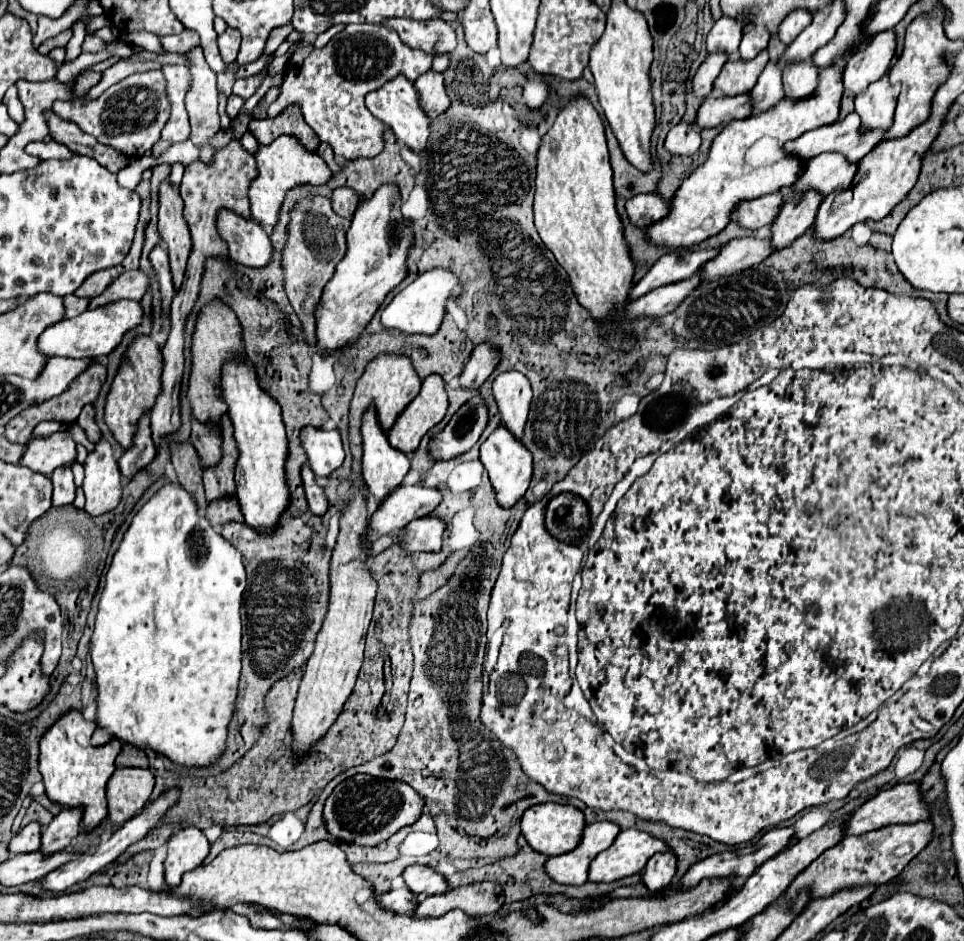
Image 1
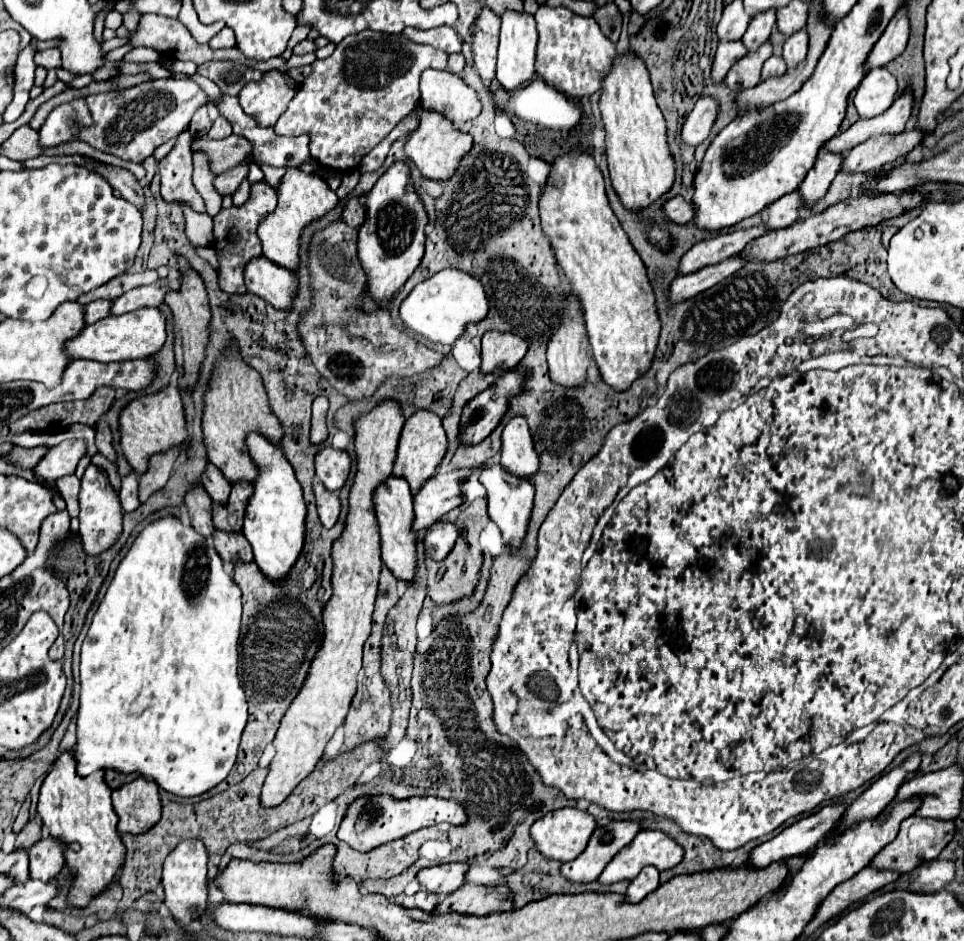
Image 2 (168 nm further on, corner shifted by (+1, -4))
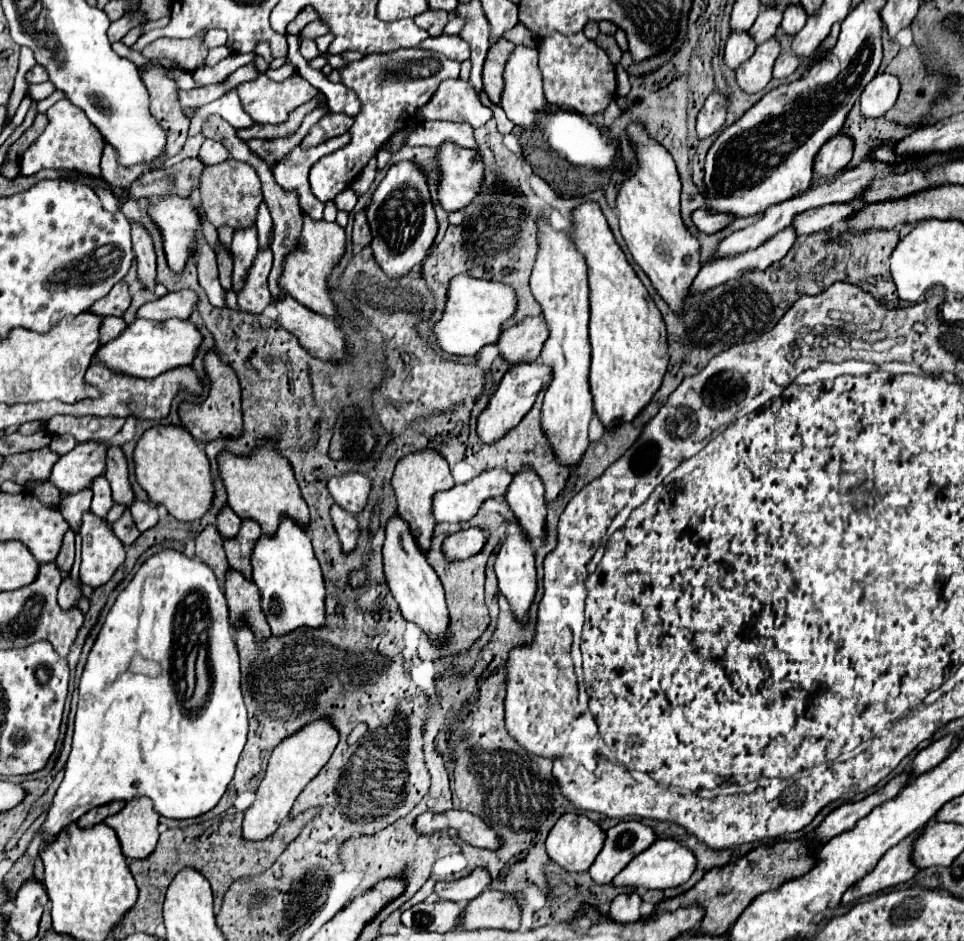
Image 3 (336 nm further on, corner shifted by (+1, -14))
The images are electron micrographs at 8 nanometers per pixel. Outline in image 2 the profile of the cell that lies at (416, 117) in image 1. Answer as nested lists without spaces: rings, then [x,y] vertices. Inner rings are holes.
[[[416,104],[418,114],[418,128],[412,130],[406,138],[404,152],[406,156],[416,164],[416,168],[422,172],[422,176],[432,180],[446,180],[454,174],[460,158],[472,148],[472,138],[468,134],[458,132],[448,118],[444,118],[440,112],[424,110],[420,104]]]

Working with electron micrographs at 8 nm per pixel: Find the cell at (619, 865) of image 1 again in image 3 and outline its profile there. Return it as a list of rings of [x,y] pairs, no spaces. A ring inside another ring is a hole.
[[[660,838],[648,850],[634,856],[634,860],[612,880],[612,884],[646,888],[646,890],[650,890],[650,888],[664,890],[664,888],[674,888],[674,886],[684,884],[692,876],[694,870],[696,870],[696,858],[684,844],[670,840],[670,838]]]

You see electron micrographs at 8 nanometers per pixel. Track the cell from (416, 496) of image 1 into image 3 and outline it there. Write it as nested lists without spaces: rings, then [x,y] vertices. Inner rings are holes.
[[[494,468],[472,478],[466,484],[456,484],[452,490],[438,492],[434,496],[434,518],[436,522],[468,522],[476,516],[484,500],[504,496],[512,474]]]

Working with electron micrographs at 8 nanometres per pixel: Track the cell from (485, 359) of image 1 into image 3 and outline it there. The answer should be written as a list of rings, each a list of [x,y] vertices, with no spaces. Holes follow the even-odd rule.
[[[530,316],[506,328],[500,336],[500,354],[516,364],[520,360],[536,360],[548,338],[548,324],[544,316]]]

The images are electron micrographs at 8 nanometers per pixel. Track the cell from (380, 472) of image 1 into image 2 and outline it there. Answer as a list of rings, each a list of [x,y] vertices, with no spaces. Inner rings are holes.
[[[388,476],[388,480],[376,486],[374,490],[374,510],[380,528],[382,560],[398,580],[410,582],[414,578],[414,568],[416,568],[416,546],[414,546],[414,532],[410,528],[414,512],[412,512],[412,492],[408,482],[396,476]]]

